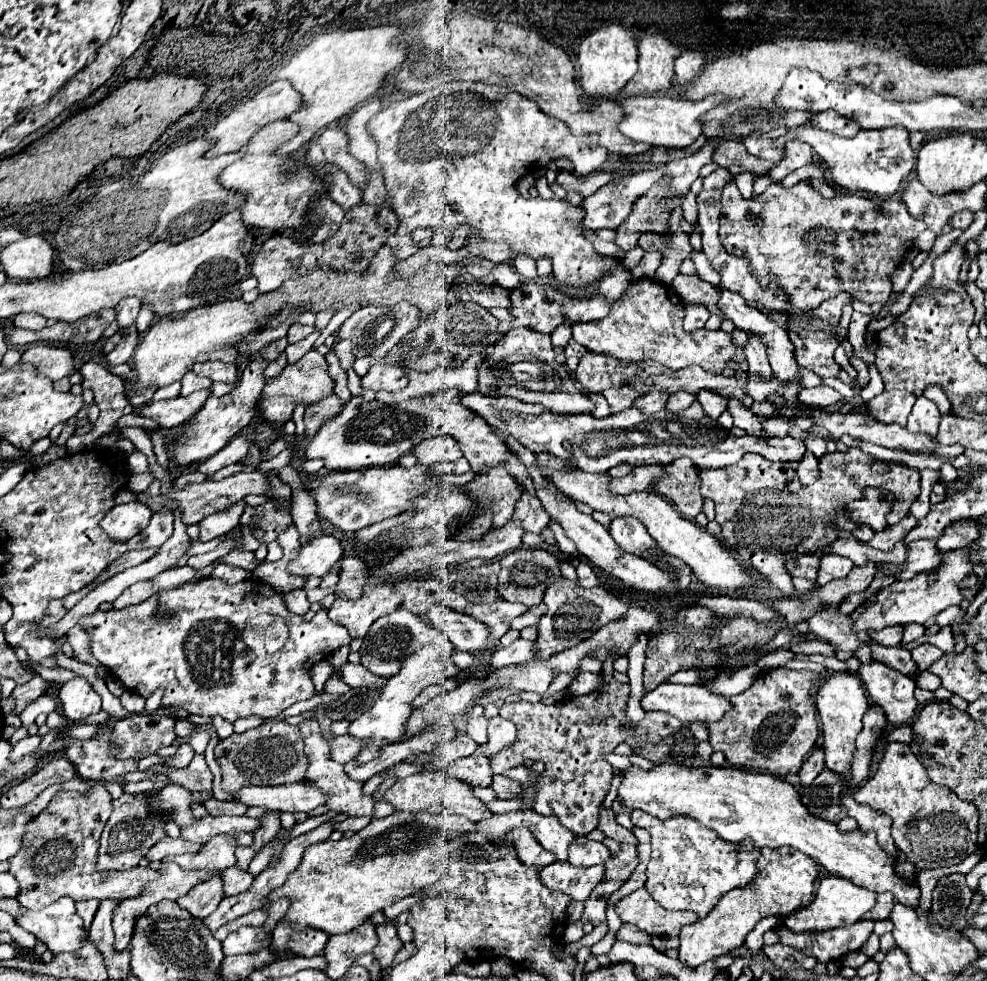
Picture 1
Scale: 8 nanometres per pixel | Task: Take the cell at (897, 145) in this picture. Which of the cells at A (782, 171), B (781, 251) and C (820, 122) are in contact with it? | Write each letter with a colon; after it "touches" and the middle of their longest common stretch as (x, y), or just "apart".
A: touches (806, 144)
B: touches (863, 194)
C: touches (833, 132)

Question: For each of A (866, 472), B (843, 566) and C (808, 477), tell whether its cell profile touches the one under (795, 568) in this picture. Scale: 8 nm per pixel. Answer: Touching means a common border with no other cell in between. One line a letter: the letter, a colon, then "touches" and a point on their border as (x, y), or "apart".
A: touches (792, 559)
B: touches (818, 568)
C: apart

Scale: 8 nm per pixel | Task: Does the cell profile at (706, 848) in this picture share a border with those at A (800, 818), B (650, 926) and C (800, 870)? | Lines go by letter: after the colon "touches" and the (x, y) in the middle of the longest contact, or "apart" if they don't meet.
A: touches (698, 823)
B: touches (667, 908)
C: touches (736, 887)

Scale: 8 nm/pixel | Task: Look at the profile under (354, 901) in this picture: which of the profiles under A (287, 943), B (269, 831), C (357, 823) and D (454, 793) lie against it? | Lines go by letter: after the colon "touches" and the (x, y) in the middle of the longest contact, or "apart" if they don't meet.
A: touches (306, 927)
B: apart
C: touches (365, 826)
D: touches (437, 813)

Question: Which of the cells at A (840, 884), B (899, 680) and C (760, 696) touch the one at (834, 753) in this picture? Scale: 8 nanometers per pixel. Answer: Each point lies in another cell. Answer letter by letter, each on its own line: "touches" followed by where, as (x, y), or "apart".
A: apart
B: touches (864, 687)
C: touches (815, 709)

